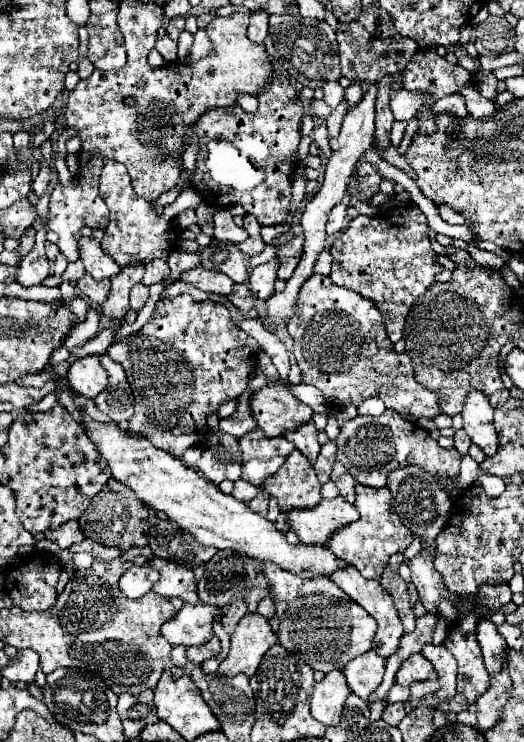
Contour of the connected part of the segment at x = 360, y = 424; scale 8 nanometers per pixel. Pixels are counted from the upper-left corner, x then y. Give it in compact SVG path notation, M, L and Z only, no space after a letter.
M386 410L382 416L356 416L342 426L342 432L336 440L338 452L336 460L344 464L344 468L354 476L358 484L382 488L386 486L386 478L392 470L416 464L424 468L428 474L438 478L456 480L460 474L460 452L456 448L442 448L438 442L418 424L406 422L394 410Z

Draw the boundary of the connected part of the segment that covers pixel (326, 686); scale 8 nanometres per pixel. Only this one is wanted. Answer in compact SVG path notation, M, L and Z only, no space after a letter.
M332 670L324 676L322 682L314 684L314 694L310 700L310 712L312 716L322 722L324 726L338 726L344 700L348 698L350 688L346 684L346 678L342 672Z

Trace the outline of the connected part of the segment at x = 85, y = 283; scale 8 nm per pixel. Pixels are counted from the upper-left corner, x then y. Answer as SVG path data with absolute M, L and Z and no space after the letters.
M84 274L82 280L78 280L78 290L84 298L88 298L90 302L102 304L102 300L106 300L108 292L110 292L110 282L108 280L94 280L90 274Z

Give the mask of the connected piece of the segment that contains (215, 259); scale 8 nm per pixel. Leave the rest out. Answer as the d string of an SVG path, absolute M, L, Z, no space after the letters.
M212 240L210 246L200 250L200 254L202 254L204 268L218 270L218 272L230 276L236 284L248 282L250 258L244 252L240 252L240 248L236 244Z

